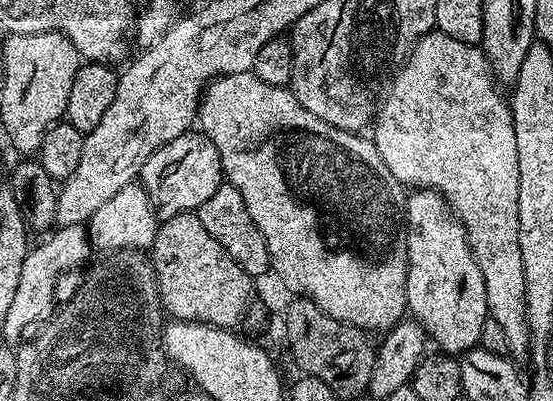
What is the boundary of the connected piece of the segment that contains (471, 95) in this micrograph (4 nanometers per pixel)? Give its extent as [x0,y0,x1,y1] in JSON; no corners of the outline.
[370,32,530,359]

